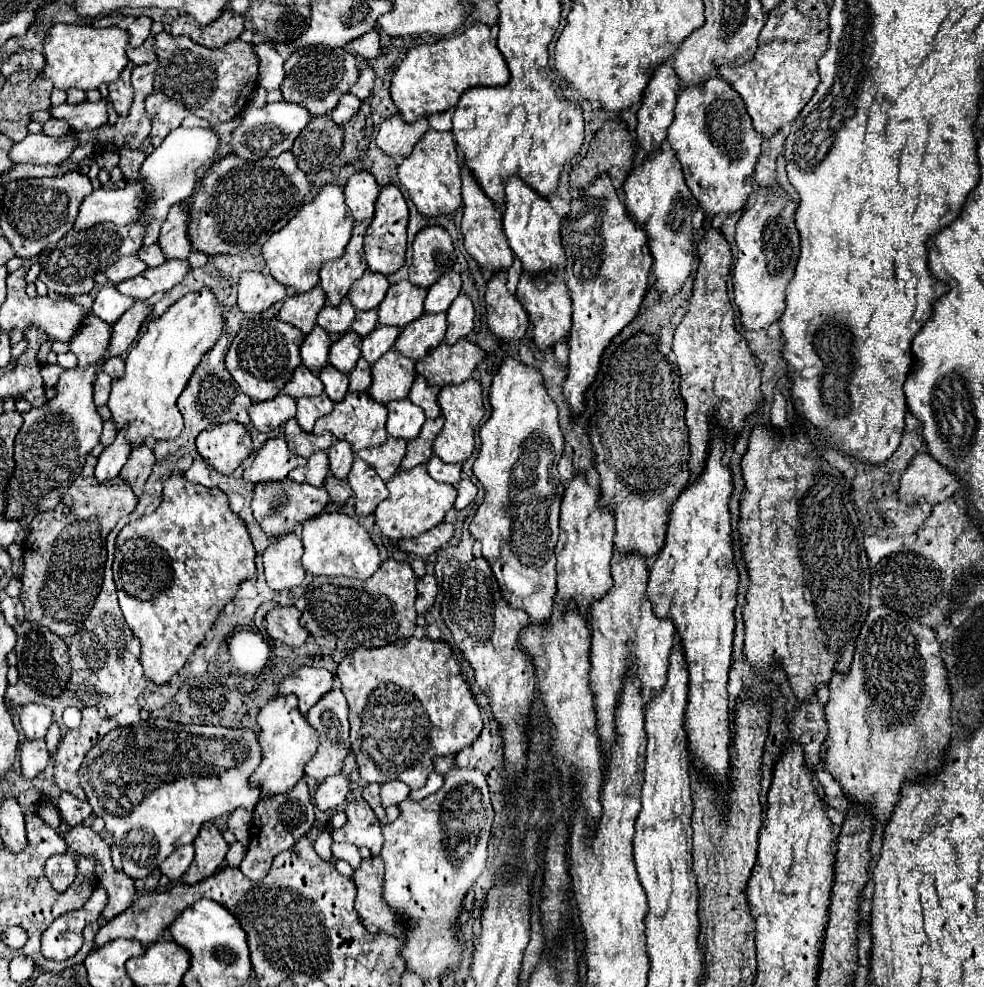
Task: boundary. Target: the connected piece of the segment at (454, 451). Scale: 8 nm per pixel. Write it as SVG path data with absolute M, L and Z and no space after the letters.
M473 378L461 382L461 384L451 384L451 386L443 386L437 398L443 418L445 418L445 426L439 432L439 436L433 442L433 452L443 460L443 462L465 462L473 448L475 448L475 428L479 426L479 422L485 416L485 406L483 406L483 398L481 398L481 384Z

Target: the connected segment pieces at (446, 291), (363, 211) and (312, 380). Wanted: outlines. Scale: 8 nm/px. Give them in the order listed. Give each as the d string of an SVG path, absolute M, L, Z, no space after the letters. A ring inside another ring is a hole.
M451 270L443 274L427 292L425 312L447 312L461 292L461 274Z
M367 170L355 172L345 184L345 202L355 220L373 218L377 196L379 184L375 182L375 176Z
M301 364L293 372L293 378L285 384L283 392L295 400L301 396L319 396L323 392L323 382L319 380L317 374L313 374L307 366Z

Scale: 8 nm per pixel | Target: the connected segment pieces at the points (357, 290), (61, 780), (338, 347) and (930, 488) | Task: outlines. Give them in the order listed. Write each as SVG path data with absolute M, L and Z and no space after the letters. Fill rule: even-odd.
M367 270L365 276L361 276L351 286L347 298L351 300L355 310L375 310L385 298L387 288L389 288L389 282L383 274L375 274Z
M81 708L83 722L79 728L69 730L55 752L55 782L63 792L69 792L81 800L85 800L85 792L81 792L77 768L83 762L83 756L87 750L103 738L107 732L111 732L117 722L113 718L101 716L97 708Z
M353 330L345 332L337 342L333 342L329 352L329 362L343 374L349 374L355 368L357 360L361 358L361 340L363 338Z
M929 452L917 454L909 468L901 476L901 500L919 502L921 498L929 504L939 504L953 496L963 486L961 478L949 468L943 468Z

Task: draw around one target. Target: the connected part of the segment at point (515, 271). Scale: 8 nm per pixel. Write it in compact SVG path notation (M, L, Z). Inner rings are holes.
M515 258L513 260L513 266L507 270L507 288L511 290L511 292L515 292L515 288L517 288L517 282L519 282L519 276L521 276L521 262L519 262L519 258Z

